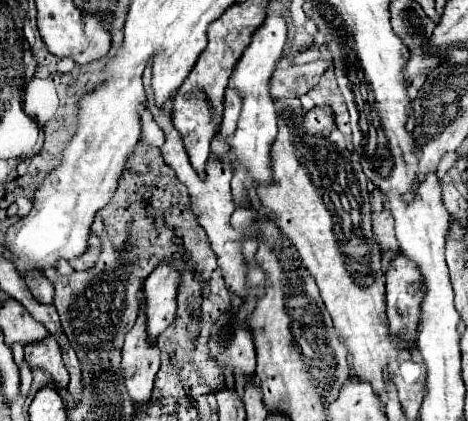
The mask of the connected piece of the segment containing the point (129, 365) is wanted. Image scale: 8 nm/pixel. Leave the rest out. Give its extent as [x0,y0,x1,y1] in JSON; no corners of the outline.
[123,287,161,405]

